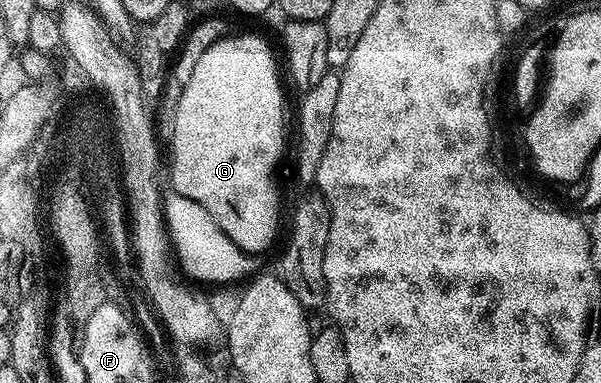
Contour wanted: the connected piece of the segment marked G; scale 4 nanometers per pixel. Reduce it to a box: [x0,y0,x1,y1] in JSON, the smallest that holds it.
[172,34,285,252]

